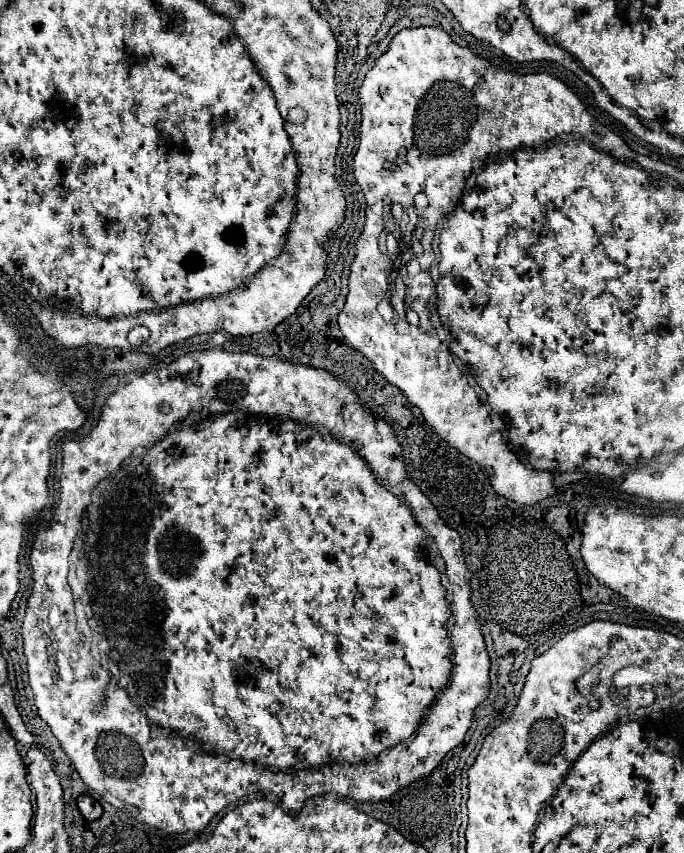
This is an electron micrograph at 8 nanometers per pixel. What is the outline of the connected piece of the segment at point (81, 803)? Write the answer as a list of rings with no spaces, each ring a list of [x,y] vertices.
[[[79,795],[79,797],[77,797],[77,807],[79,807],[81,815],[83,815],[87,821],[95,821],[95,819],[103,813],[99,801],[95,801],[91,795]]]

